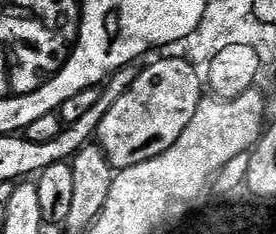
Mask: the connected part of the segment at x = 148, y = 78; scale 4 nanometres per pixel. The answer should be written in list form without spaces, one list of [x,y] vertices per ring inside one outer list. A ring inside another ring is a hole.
[[[181,57],[144,65],[137,72],[132,86],[124,90],[122,99],[118,99],[110,111],[106,111],[96,128],[95,140],[113,170],[146,163],[146,159],[154,159],[154,155],[162,155],[162,151],[174,147],[174,143],[178,143],[178,135],[182,135],[190,119],[194,119],[194,111],[198,111],[198,103],[205,93],[202,74]]]

